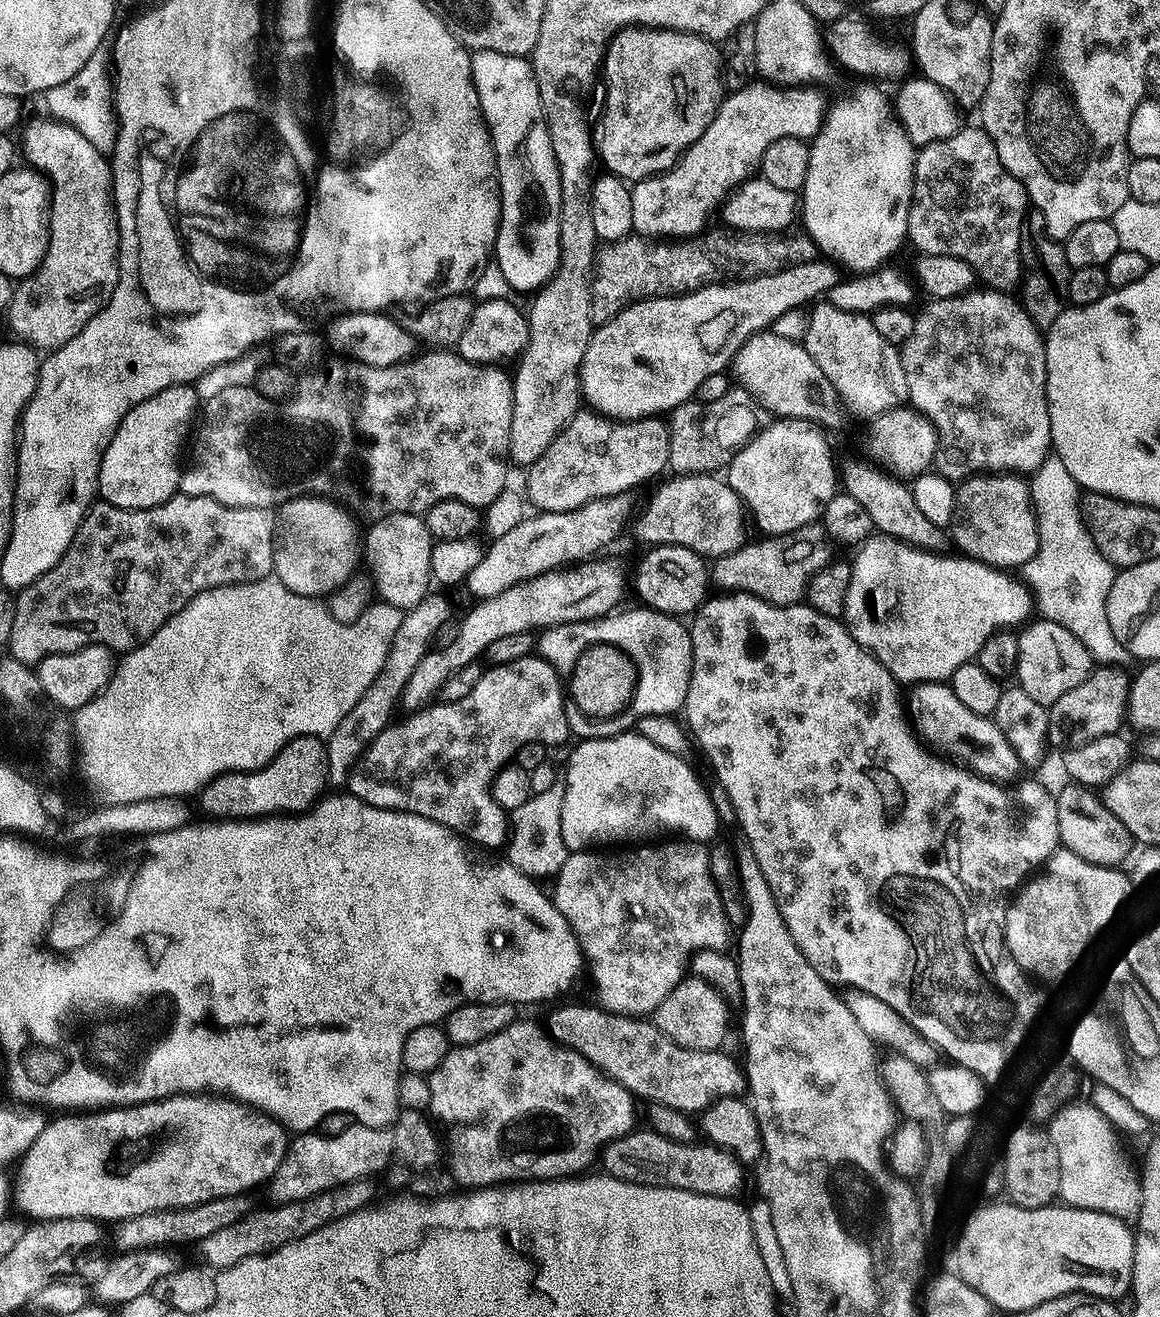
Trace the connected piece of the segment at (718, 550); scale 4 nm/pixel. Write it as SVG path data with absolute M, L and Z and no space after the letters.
M676 474L671 477L673 480L668 480L652 497L648 500L648 505L644 508L644 513L637 515L634 520L634 528L636 524L636 536L640 540L645 540L645 545L655 546L657 544L669 544L670 546L682 546L686 550L694 550L699 556L705 558L715 558L717 556L725 556L734 550L738 550L746 543L746 535L744 536L744 516L746 520L746 509L743 500L739 494L728 485L727 479L721 478L716 474Z

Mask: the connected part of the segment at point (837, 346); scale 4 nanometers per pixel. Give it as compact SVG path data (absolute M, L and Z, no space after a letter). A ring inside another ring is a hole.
M827 302L817 303L811 309L808 332L802 343L804 349L810 354L810 358L814 358L814 362L818 362L818 370L822 370L822 374L826 374L826 378L830 378L830 386L834 386L839 403L847 411L849 408L856 416L875 418L884 412L889 412L892 408L901 407L906 389L901 373L898 371L898 352L893 345L885 342L882 334L878 334L878 330L874 330L871 315L838 310L838 306Z

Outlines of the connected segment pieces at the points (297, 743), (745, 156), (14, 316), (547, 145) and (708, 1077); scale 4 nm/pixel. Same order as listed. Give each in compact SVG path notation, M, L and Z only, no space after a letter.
M299 736L282 746L279 754L265 768L260 768L257 772L228 772L217 780L211 780L199 793L198 799L204 803L205 810L213 812L213 817L216 818L267 818L273 814L299 814L308 811L321 799L328 787L325 741L319 736Z
M753 82L744 88L729 91L720 101L720 109L710 126L706 126L702 138L685 150L676 161L675 168L631 185L635 231L652 238L695 238L701 235L709 227L707 224L712 211L715 208L717 211L729 195L759 169L762 154L766 154L766 146L770 146L770 142L787 136L817 136L824 125L826 103L814 89L812 86L777 86L771 82Z
M49 122L50 124L32 124L24 132L24 148L22 144L22 152L28 155L27 163L33 169L39 170L46 177L50 185L50 211L48 214L48 249L42 258L40 265L36 267L36 271L31 276L23 277L13 287L12 301L9 302L6 309L8 315L8 324L17 332L19 339L23 343L31 344L33 349L55 350L60 348L66 342L70 342L70 338L74 338L74 334L78 334L78 330L82 330L82 326L86 326L86 322L90 322L90 318L94 318L94 314L98 314L108 303L108 299L114 294L114 286L120 281L120 227L116 221L116 206L112 203L112 165L109 157L100 153L94 148L78 132L68 124L59 122Z
M481 51L473 57L473 80L480 95L500 171L501 216L494 260L518 291L535 293L560 265L562 186L539 78L531 59Z
M564 1004L554 1009L548 1016L547 1031L553 1039L583 1054L605 1075L617 1080L633 1097L700 1114L716 1100L739 1097L745 1091L746 1077L741 1061L727 1056L724 1050L703 1052L683 1048L666 1038L651 1019L619 1016L589 1004Z

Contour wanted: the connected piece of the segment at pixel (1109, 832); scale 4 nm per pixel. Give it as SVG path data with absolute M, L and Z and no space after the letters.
M1075 782L1065 785L1061 792L1055 793L1060 844L1091 864L1100 864L1104 868L1123 865L1127 852L1134 845L1126 826L1106 810L1103 799L1097 793L1095 796L1091 787Z

